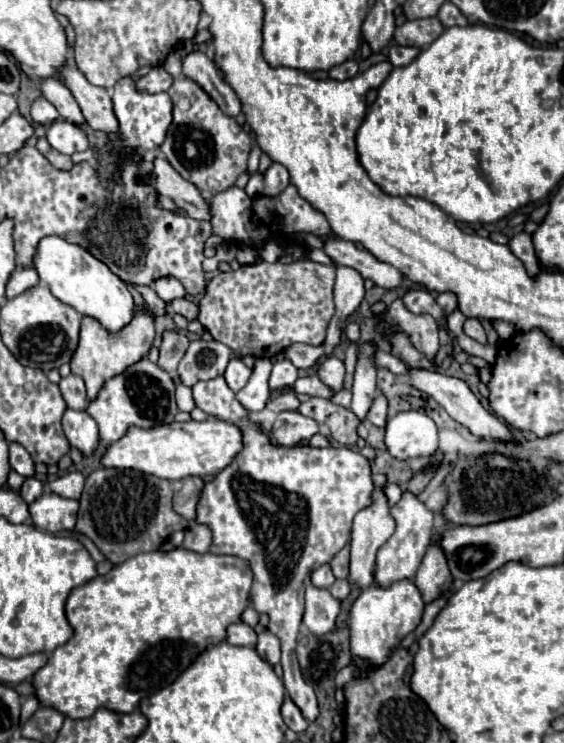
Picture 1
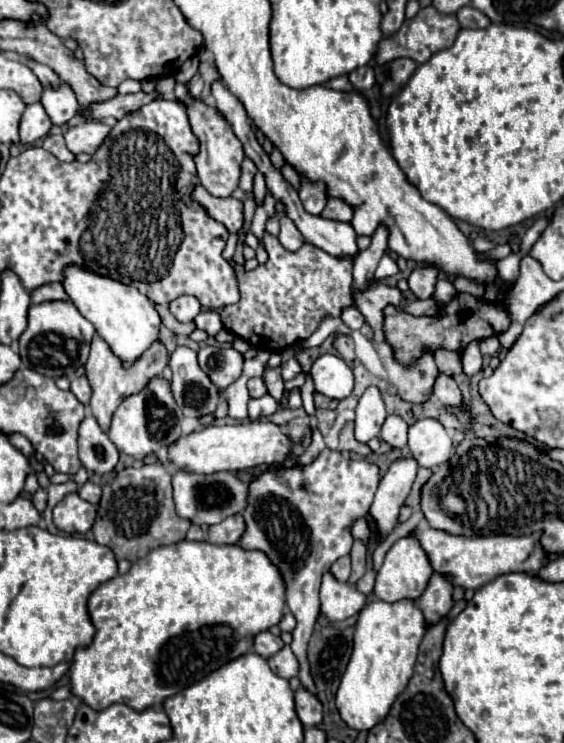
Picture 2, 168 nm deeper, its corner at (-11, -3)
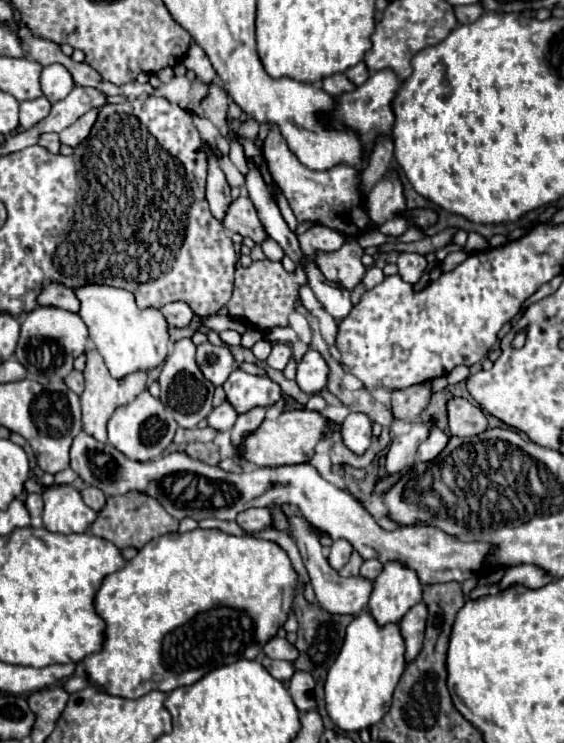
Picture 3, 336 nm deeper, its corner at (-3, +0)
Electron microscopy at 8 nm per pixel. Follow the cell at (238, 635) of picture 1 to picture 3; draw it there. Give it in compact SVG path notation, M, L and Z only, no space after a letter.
M273 637L263 647L263 653L271 659L281 659L281 661L289 661L289 663L295 663L295 657L299 657L299 651L295 649L295 645L291 645L287 639L279 639L279 637Z

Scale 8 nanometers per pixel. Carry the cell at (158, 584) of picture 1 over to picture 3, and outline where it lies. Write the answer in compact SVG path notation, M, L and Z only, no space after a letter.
M195 529L189 533L167 533L163 537L157 537L153 541L149 541L139 553L137 557L133 557L121 571L115 571L111 575L105 577L101 589L97 591L95 597L95 607L97 613L105 619L107 629L105 629L105 643L103 649L99 653L93 653L89 657L85 657L85 667L87 667L87 675L91 679L93 685L101 687L103 691L111 693L111 695L119 695L119 697L127 697L127 699L139 699L145 693L159 689L159 691L173 691L177 687L183 685L193 685L195 681L199 681L203 675L207 675L211 669L235 663L239 659L257 659L263 651L263 645L277 635L277 631L285 625L289 613L291 613L291 605L295 599L295 589L297 589L297 581L299 575L293 569L287 553L273 541L265 541L253 535L227 535L219 529Z

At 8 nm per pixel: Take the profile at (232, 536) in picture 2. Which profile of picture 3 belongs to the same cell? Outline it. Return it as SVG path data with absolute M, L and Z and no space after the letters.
M263 507L263 509L247 509L243 513L239 513L239 517L235 519L245 531L249 533L259 533L259 531L265 531L271 527L271 509L269 507Z

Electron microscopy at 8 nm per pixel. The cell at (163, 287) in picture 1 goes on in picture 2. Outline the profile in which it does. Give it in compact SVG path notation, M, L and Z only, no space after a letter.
M179 296L169 304L169 310L179 322L189 322L201 312L201 304L195 296Z

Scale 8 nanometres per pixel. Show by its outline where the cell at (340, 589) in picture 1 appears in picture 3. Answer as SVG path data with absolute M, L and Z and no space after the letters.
M369 559L361 565L361 577L365 579L375 579L383 571L383 563L377 559Z

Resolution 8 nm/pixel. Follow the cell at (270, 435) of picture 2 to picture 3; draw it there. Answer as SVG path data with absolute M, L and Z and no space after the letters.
M291 409L283 411L277 419L265 419L263 425L251 433L243 443L243 459L255 463L257 467L281 467L281 465L299 465L309 463L315 455L315 447L321 439L331 439L337 433L337 425L333 425L323 413L309 409Z

